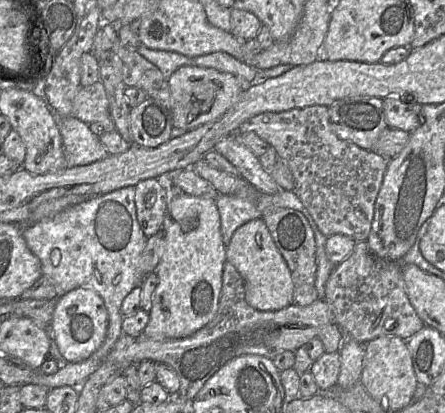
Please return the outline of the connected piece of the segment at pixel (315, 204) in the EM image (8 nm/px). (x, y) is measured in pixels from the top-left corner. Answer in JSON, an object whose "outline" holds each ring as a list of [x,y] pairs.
{"outline":[[[327,106],[263,112],[242,123],[238,132],[255,132],[287,162],[294,176],[293,191],[323,235],[343,234],[355,242],[367,240],[388,160],[337,137],[330,126]]]}

